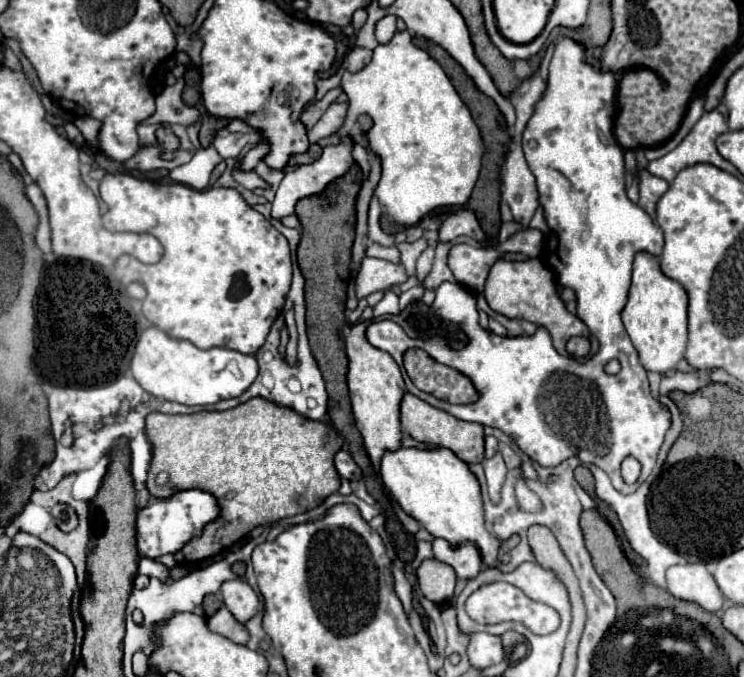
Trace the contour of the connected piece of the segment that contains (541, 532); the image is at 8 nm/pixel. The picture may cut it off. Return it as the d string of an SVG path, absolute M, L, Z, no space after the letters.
M533 525L529 529L529 545L535 555L535 561L541 567L553 569L559 575L559 579L565 583L565 587L569 591L571 605L573 605L573 623L571 623L571 631L569 631L567 641L579 643L581 633L583 633L583 625L585 625L585 605L583 605L583 597L579 591L579 583L575 579L573 567L569 565L567 557L561 553L557 539L553 537L553 533L547 527Z

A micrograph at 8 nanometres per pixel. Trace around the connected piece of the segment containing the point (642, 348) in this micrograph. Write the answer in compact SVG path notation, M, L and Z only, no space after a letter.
M649 253L635 255L631 289L621 311L621 319L645 371L665 375L683 359L687 347L687 293L681 283L661 273L657 259Z

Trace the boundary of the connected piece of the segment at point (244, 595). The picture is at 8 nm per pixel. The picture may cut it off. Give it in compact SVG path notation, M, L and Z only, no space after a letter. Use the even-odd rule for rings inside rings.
M231 579L221 585L221 597L225 607L233 613L233 617L241 623L247 623L259 607L259 597L251 589L251 585L243 579Z

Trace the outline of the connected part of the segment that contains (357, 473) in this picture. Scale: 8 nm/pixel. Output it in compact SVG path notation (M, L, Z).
M337 451L335 453L335 467L339 471L339 475L347 481L357 481L361 479L361 469L355 465L355 461L351 459L351 455L347 451Z

